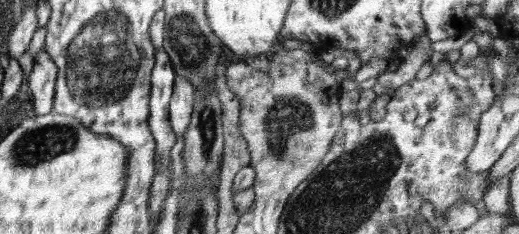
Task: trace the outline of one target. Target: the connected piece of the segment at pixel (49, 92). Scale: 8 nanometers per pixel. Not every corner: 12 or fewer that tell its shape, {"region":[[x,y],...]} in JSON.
{"region":[[43,48],[27,83],[36,116],[52,112],[56,65]]}

